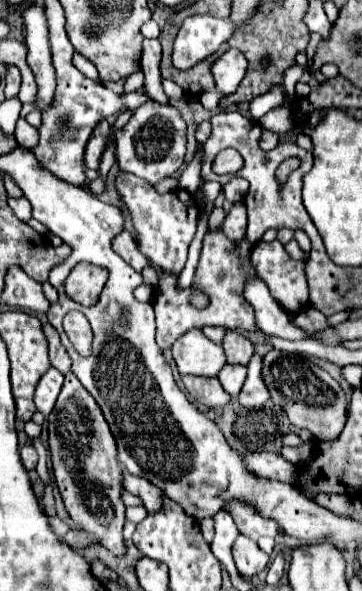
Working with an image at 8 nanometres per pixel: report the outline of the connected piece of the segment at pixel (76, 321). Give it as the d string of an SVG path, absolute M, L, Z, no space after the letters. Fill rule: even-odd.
M68 312L66 314L64 330L81 356L92 354L92 330L88 320L84 316L80 316L80 312Z

